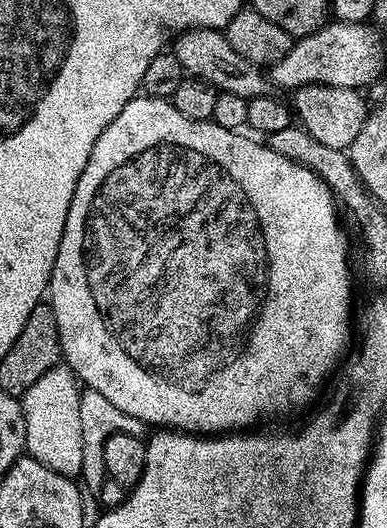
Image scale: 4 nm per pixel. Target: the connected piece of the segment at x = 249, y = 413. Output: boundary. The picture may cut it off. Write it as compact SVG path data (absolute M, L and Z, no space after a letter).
M136 97L128 101L125 109L121 109L121 113L117 113L117 117L113 117L111 124L103 130L101 137L97 137L97 141L93 145L93 153L89 153L89 161L77 181L77 189L73 193L73 201L69 205L69 213L65 217L65 229L61 233L61 245L57 249L49 284L49 299L51 295L49 306L59 334L59 350L66 366L70 367L75 378L84 388L91 388L97 393L101 393L101 396L111 401L121 413L141 420L144 425L151 426L152 423L155 429L198 433L208 437L216 433L239 433L244 429L254 428L251 426L262 415L271 415L274 411L295 411L298 407L313 402L315 394L322 389L327 374L335 366L336 370L340 366L341 360L348 354L347 346L351 343L351 263L347 260L349 235L341 222L340 208L335 202L334 195L325 185L325 181L321 181L321 177L317 177L317 173L313 173L305 165L277 153L273 148L267 146L266 142L255 139L246 139L243 133L230 131L210 121L193 121L189 117L181 117L181 113L177 113L175 106L168 100Z

